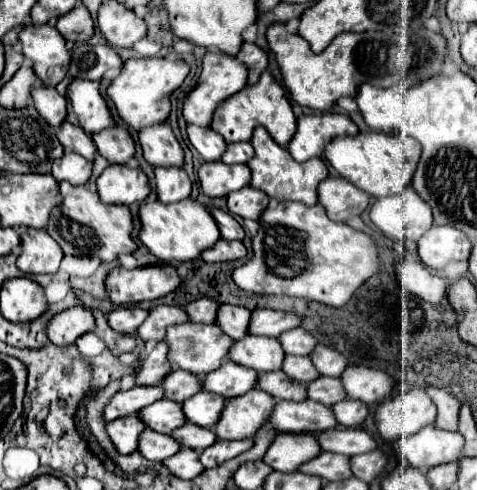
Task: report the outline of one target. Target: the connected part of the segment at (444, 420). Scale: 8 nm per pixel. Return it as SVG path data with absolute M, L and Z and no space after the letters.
M427 387L427 395L433 399L433 403L437 405L437 411L439 411L435 427L447 429L447 431L457 431L461 403L451 393L437 389L437 387Z

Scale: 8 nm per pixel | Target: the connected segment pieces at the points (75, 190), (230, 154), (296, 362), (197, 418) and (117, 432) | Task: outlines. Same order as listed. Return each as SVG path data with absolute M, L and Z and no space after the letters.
M67 181L59 183L63 205L61 211L65 217L51 217L47 233L59 243L65 255L75 257L97 257L101 261L115 261L121 253L133 253L137 249L131 239L133 217L127 205L105 205L97 193L91 193L83 185L71 185Z
M229 143L225 155L221 157L225 163L247 163L253 157L253 147L251 143Z
M287 355L283 361L283 371L303 383L311 383L313 379L319 377L319 371L313 367L313 361L309 357L297 357L297 355Z
M201 391L183 403L183 413L189 423L211 429L217 425L223 407L225 407L225 399L221 395Z
M137 415L121 417L107 423L107 433L121 455L129 455L137 449L137 439L143 429L145 429L145 423L141 423Z

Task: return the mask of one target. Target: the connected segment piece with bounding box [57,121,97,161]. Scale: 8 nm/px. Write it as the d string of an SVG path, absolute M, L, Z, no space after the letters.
M65 121L61 125L61 131L59 131L59 141L61 145L65 147L65 151L73 151L73 153L79 153L83 155L85 159L93 161L95 155L97 155L97 147L91 139L89 133L85 133L81 127L73 127L73 123Z

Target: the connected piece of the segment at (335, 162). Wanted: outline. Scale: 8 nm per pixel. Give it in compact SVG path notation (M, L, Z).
M359 133L355 137L337 137L325 147L325 157L339 171L341 177L371 197L387 197L401 193L417 169L421 145L413 137L389 135L389 133Z

